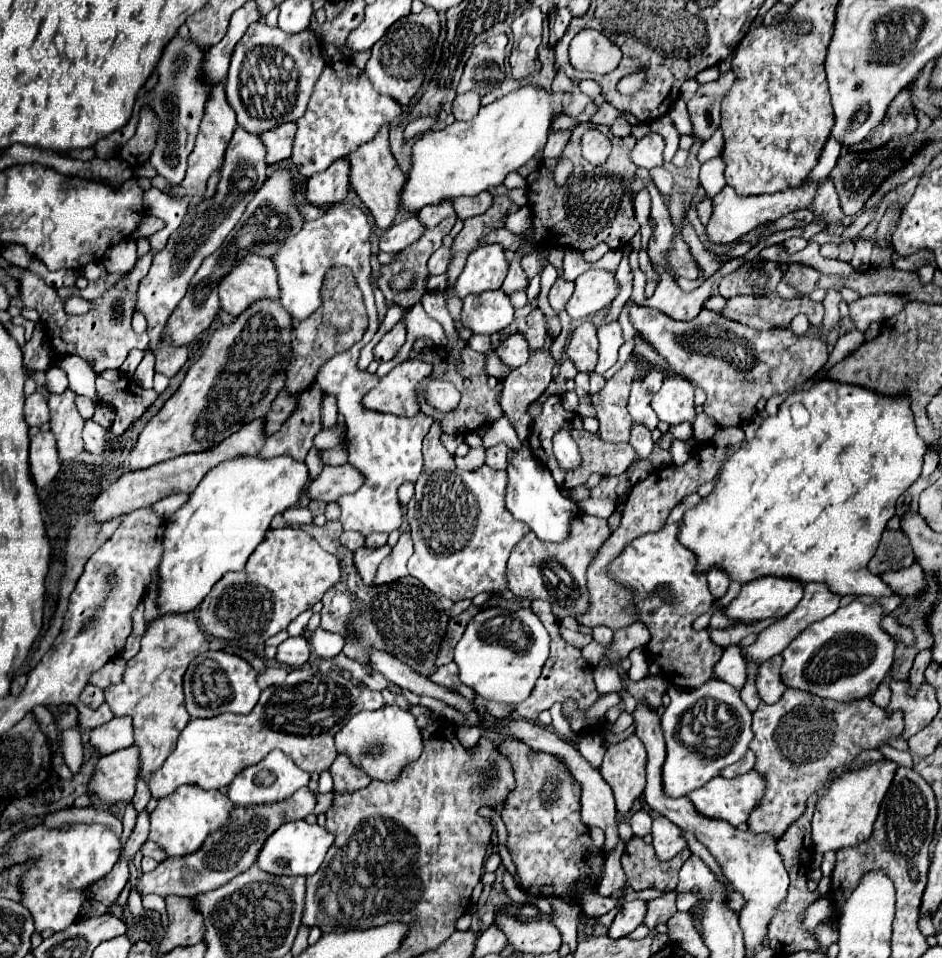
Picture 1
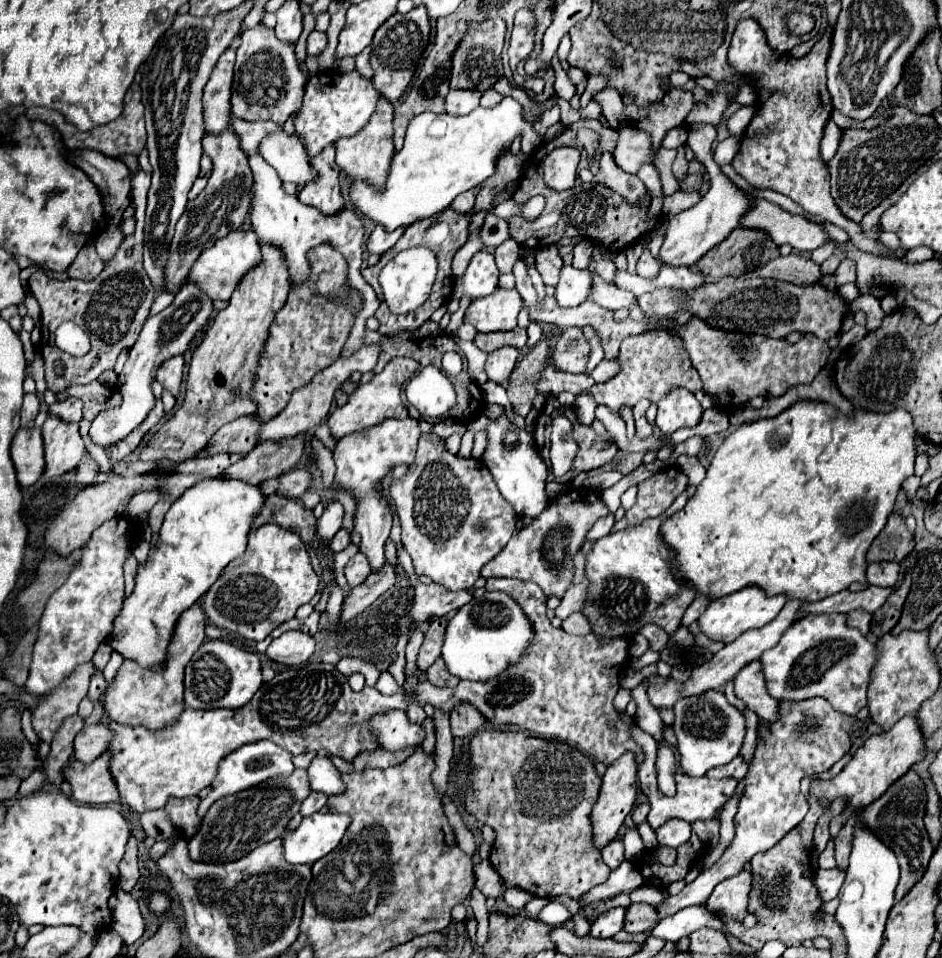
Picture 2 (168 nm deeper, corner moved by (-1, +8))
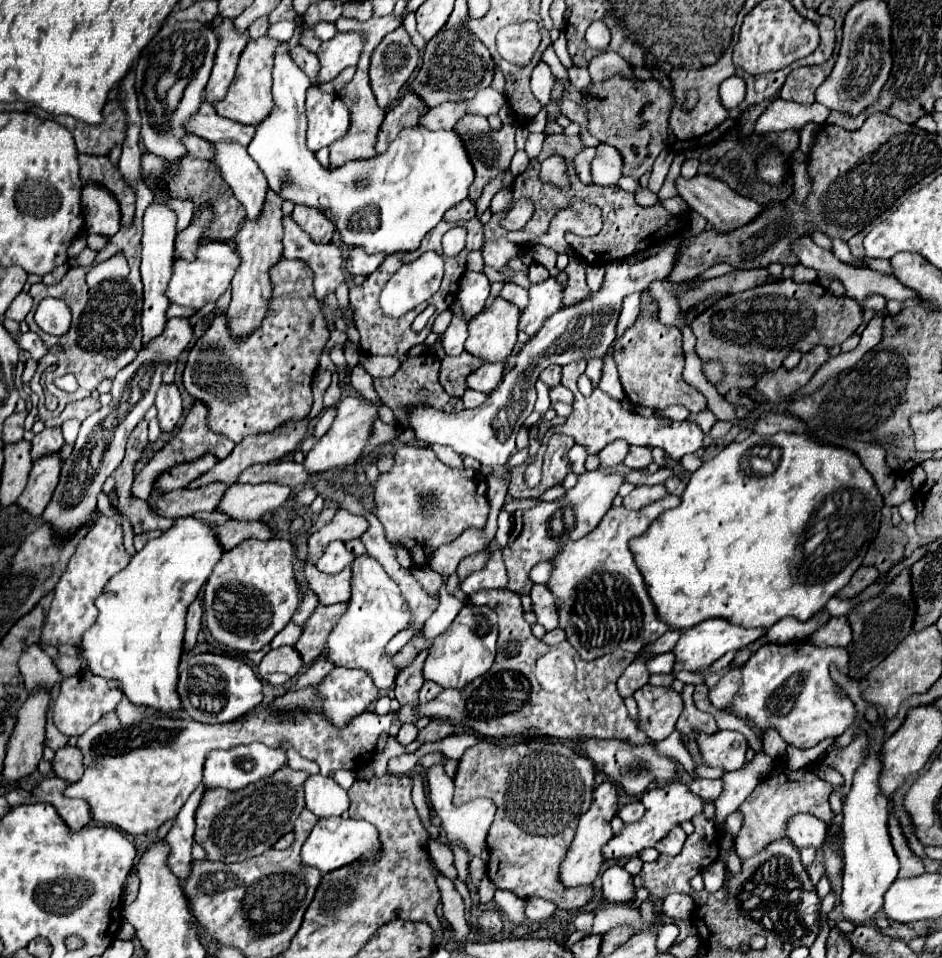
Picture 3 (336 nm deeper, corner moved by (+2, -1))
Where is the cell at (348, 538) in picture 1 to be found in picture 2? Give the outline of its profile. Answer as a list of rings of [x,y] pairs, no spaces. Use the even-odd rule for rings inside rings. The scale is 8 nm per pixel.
[[[340,529],[336,535],[334,535],[334,539],[332,539],[332,543],[330,543],[330,547],[332,547],[332,551],[342,551],[344,547],[348,547],[350,545],[350,531],[348,529]]]

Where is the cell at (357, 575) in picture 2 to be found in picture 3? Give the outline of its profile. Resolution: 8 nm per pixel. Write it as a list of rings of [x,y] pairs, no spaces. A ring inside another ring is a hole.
[[[305,562],[305,580],[313,588],[313,592],[319,596],[319,602],[329,606],[329,604],[339,604],[339,602],[349,602],[349,592],[351,592],[351,568],[343,568],[339,574],[321,574],[313,564]]]

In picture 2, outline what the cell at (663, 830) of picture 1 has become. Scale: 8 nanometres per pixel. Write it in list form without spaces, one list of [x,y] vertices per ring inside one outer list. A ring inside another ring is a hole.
[[[668,819],[668,823],[660,825],[660,829],[656,829],[658,835],[658,843],[662,847],[680,847],[682,843],[686,843],[692,835],[690,831],[690,823],[684,819]]]

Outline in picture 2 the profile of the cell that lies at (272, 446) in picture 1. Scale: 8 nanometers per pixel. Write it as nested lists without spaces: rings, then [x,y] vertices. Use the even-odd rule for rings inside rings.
[[[304,435],[282,441],[258,443],[246,457],[224,471],[226,477],[244,479],[248,483],[260,483],[262,479],[272,479],[276,475],[288,473],[304,453]]]

